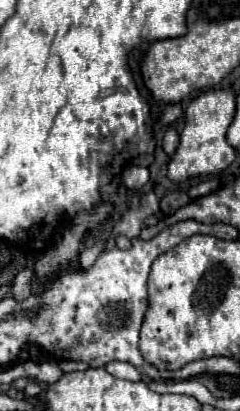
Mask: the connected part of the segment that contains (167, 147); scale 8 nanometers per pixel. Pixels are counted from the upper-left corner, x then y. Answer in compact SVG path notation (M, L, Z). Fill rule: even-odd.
M168 128L166 130L166 134L164 134L164 152L168 154L168 156L172 156L174 152L176 152L176 146L178 146L178 134L176 134L176 130L174 128Z

